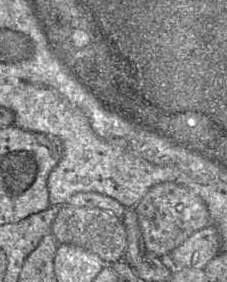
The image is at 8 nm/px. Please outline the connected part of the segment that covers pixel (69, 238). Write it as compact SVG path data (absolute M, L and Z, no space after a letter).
M61 206L50 232L59 245L70 244L82 247L97 254L106 265L123 260L126 254L127 233L123 220L106 210Z

